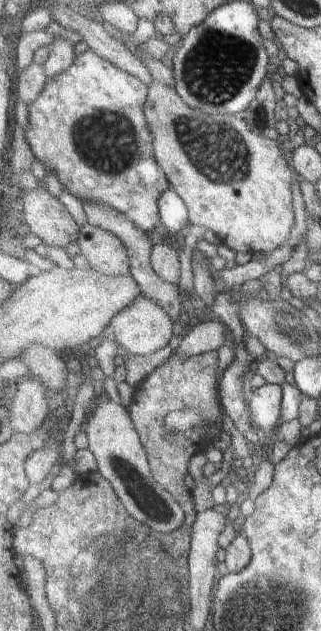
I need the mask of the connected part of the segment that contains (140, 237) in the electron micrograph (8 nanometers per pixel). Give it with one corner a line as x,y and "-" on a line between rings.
83,201
82,205
88,218
88,224
112,232
113,235
120,237
122,242
125,243
128,254
130,255
130,273
138,283
141,293
157,300
157,303
160,303
161,307
164,307
174,320
179,319
179,313
183,309
181,297
184,293
177,284
170,284
161,279
161,276
157,275
157,272
153,269
151,256
154,245
151,245
151,241
149,241
146,233
140,230
126,215
123,215
118,208
111,205
103,205
103,203
95,203
95,201

